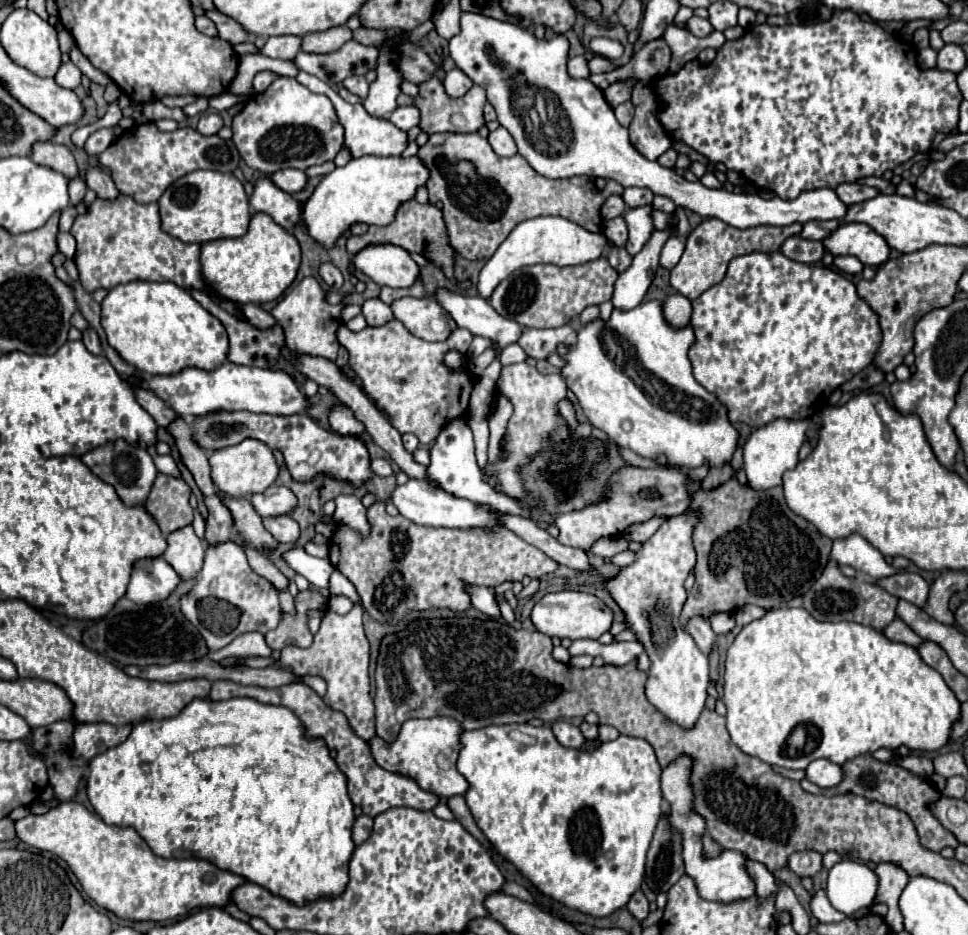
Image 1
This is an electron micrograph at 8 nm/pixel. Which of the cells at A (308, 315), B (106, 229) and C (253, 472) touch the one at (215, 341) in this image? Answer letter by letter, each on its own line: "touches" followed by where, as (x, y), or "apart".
A: apart
B: touches (149, 281)
C: apart

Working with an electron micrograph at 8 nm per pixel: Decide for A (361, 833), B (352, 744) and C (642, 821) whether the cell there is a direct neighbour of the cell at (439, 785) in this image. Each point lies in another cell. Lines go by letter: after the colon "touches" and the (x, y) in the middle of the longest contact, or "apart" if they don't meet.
A: apart
B: touches (399, 773)
C: touches (458, 768)

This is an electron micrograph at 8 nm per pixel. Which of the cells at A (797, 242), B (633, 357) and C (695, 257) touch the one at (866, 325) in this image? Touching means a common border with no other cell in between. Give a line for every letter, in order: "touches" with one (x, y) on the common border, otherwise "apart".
A: touches (797, 261)
B: touches (700, 383)
C: touches (728, 266)

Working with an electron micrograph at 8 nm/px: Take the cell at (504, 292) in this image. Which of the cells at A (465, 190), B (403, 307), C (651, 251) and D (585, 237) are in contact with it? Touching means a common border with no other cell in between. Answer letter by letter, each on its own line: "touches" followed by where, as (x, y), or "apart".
A: apart
B: apart
C: touches (614, 286)
D: touches (543, 263)

